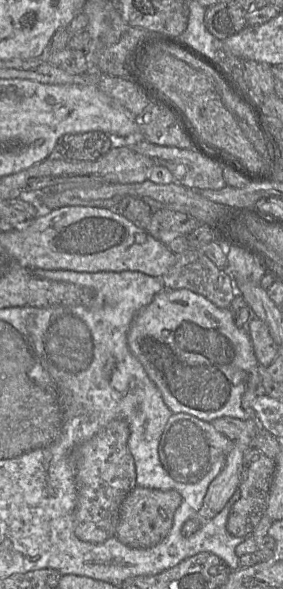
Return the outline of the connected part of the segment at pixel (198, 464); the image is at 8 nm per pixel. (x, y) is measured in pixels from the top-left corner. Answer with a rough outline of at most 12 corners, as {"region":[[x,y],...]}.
{"region":[[173,413],[158,455],[171,479],[195,483],[234,442]]}

